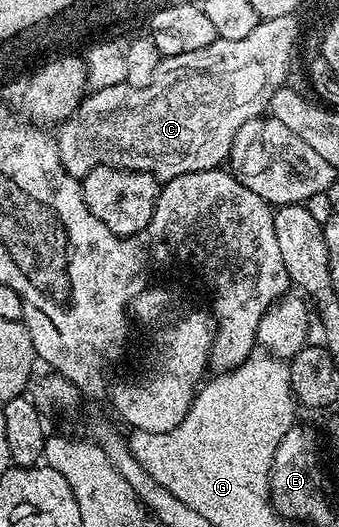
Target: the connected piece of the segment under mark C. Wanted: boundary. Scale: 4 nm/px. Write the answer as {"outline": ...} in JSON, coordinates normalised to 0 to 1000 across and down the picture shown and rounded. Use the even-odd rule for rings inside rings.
{"outline":[[[864,30],[826,32],[823,36],[799,36],[796,40],[761,38],[758,47],[740,59],[740,66],[726,66],[720,74],[670,74],[667,78],[643,74],[587,97],[552,97],[552,104],[478,108],[469,127],[457,135],[445,157],[434,157],[434,165],[386,165],[360,157],[339,165],[304,165],[301,169],[265,175],[242,190],[218,214],[177,235],[171,245],[180,247],[165,247],[162,258],[168,264],[174,302],[195,324],[230,340],[257,334],[280,317],[333,313],[342,321],[407,321],[425,328],[442,328],[448,336],[460,336],[466,345],[475,347],[516,340],[528,332],[552,332],[575,324],[611,324],[614,321],[661,315],[676,304],[676,288],[681,287],[681,271],[693,264],[693,249],[705,249],[705,241],[717,241],[717,233],[773,220],[794,205],[799,180],[811,180],[811,173],[832,167],[855,152],[858,142],[841,137],[841,116],[870,116]]]}

